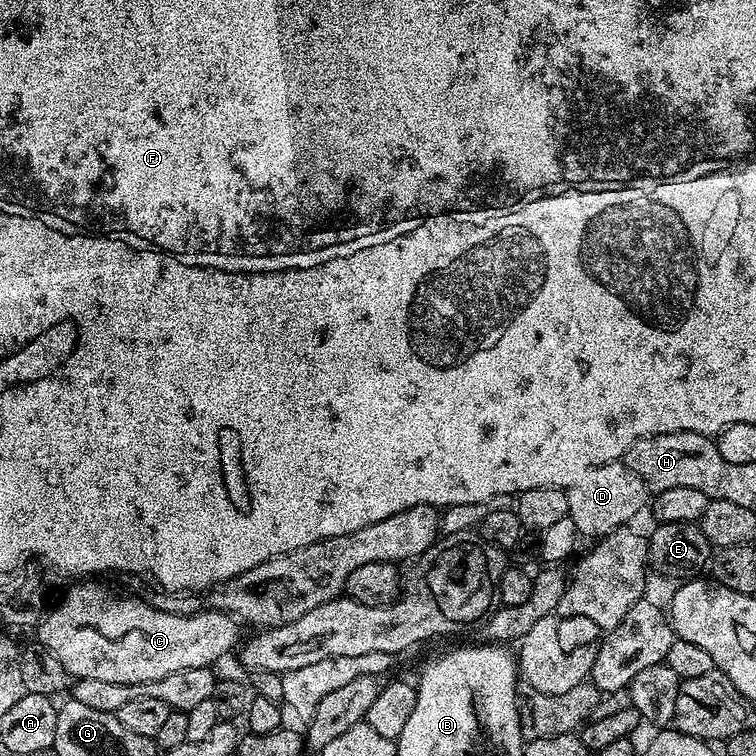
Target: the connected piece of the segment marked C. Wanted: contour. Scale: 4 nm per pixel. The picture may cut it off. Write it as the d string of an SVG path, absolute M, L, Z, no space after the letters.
M76 582L72 589L57 602L56 605L49 607L45 611L44 619L38 625L38 633L40 632L39 647L44 648L50 654L54 654L54 658L58 658L58 662L62 662L62 666L66 666L66 670L76 680L85 680L86 678L99 678L101 682L118 682L119 684L141 684L142 682L154 682L158 678L166 678L166 674L174 674L174 670L194 670L195 668L206 668L215 665L215 660L220 660L228 651L235 649L241 643L240 636L241 625L235 616L229 616L226 612L217 612L215 610L207 610L208 612L192 612L189 616L183 616L180 612L167 612L164 608L155 608L152 604L147 604L144 600L139 600L136 596L119 596L116 592L111 592L108 588L103 588L100 584L92 584L96 582Z

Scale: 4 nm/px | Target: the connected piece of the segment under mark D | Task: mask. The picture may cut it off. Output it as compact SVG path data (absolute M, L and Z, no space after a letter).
M622 462L599 464L596 468L591 468L586 475L580 477L580 481L573 488L567 489L567 493L568 516L581 537L608 536L631 525L631 520L646 508L646 489L642 478L638 478L638 474L634 474L634 470L630 470Z

